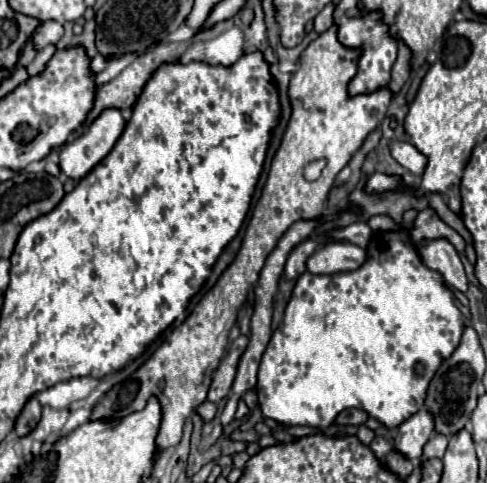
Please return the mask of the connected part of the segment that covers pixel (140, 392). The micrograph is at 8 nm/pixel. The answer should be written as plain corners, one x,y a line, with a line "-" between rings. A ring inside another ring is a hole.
335,23
315,41
311,41
301,53
301,65
293,73
289,85
293,115
283,135
281,147
273,157
263,195
253,209
251,221
245,229
243,245
235,261
223,271
215,287
197,303
183,325
179,325
169,335
169,341
165,341
123,385
115,385
95,403
91,419
129,415
143,409
151,395
157,395
163,405
163,423
157,437
159,451
179,441
185,417
189,417
191,411
207,399
211,373
225,355
229,331
237,321
239,307
245,303
247,293
259,279
267,259
265,255
275,249
279,237
295,221
321,219
327,193
333,187
333,179
351,161
353,153
359,151
365,137
385,119
393,97
389,87
379,87
363,95
349,95
349,83
357,75
361,49
345,47
337,39
337,31
339,27
-
319,157
327,159
321,177
317,181
305,181
303,167

